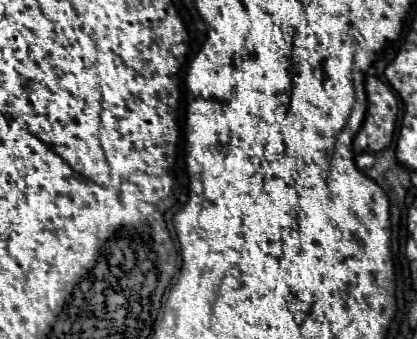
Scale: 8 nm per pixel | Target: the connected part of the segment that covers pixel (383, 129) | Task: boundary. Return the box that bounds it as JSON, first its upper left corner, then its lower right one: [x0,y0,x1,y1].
[353,78,399,154]

